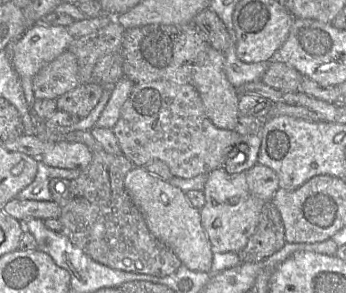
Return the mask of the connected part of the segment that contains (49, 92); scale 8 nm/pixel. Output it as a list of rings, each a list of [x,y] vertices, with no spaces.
[[[67,50],[44,65],[33,77],[36,99],[56,100],[79,85],[77,59]]]

